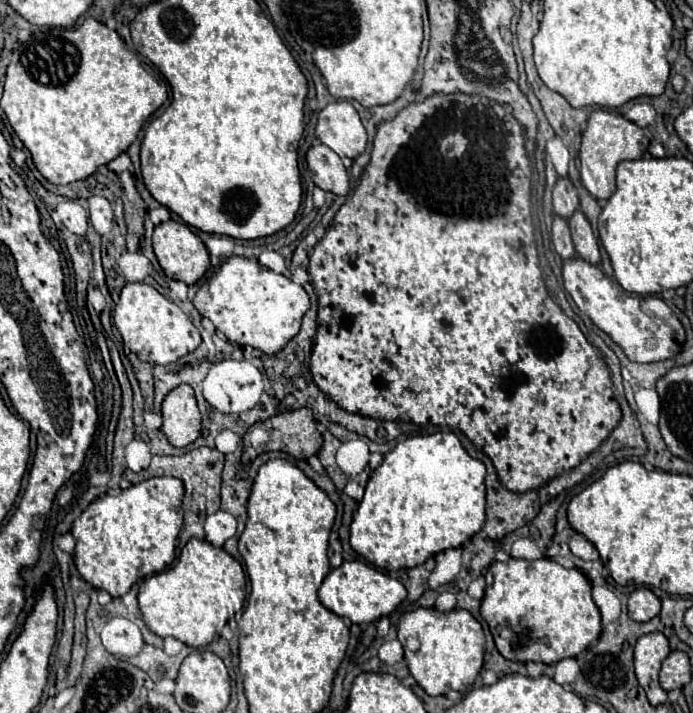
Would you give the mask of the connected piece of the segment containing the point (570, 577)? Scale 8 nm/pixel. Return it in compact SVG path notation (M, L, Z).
M548 558L494 562L486 572L486 592L480 606L482 618L488 622L498 652L514 662L542 662L554 664L564 658L584 652L602 632L600 610L592 600L590 582L578 568L564 568Z

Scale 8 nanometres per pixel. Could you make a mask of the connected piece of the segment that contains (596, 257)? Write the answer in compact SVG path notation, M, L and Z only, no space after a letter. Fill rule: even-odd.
M576 212L576 214L570 218L568 226L570 226L572 242L574 242L574 246L576 246L578 256L580 256L582 260L598 266L602 258L600 258L598 242L596 242L596 238L594 238L594 234L592 234L592 228L590 228L586 216L584 216L582 212Z

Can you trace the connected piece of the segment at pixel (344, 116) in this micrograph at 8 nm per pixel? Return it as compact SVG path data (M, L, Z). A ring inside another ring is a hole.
M346 100L332 102L318 114L316 136L340 158L354 160L366 150L366 130L356 108Z

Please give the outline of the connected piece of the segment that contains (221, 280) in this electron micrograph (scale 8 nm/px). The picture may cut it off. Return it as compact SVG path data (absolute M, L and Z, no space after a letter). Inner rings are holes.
M230 256L208 282L208 290L200 288L196 292L192 304L204 318L210 318L216 330L230 342L258 348L270 356L298 334L302 316L310 308L308 294L300 284L264 268L255 258L242 256Z

